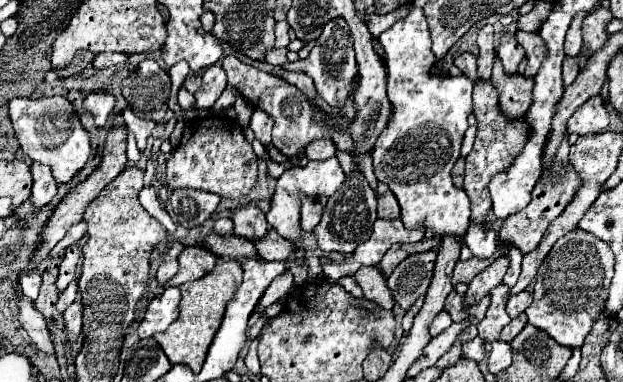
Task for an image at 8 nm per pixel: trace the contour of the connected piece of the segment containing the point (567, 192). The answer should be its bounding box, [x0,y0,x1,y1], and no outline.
[499,159,583,255]

